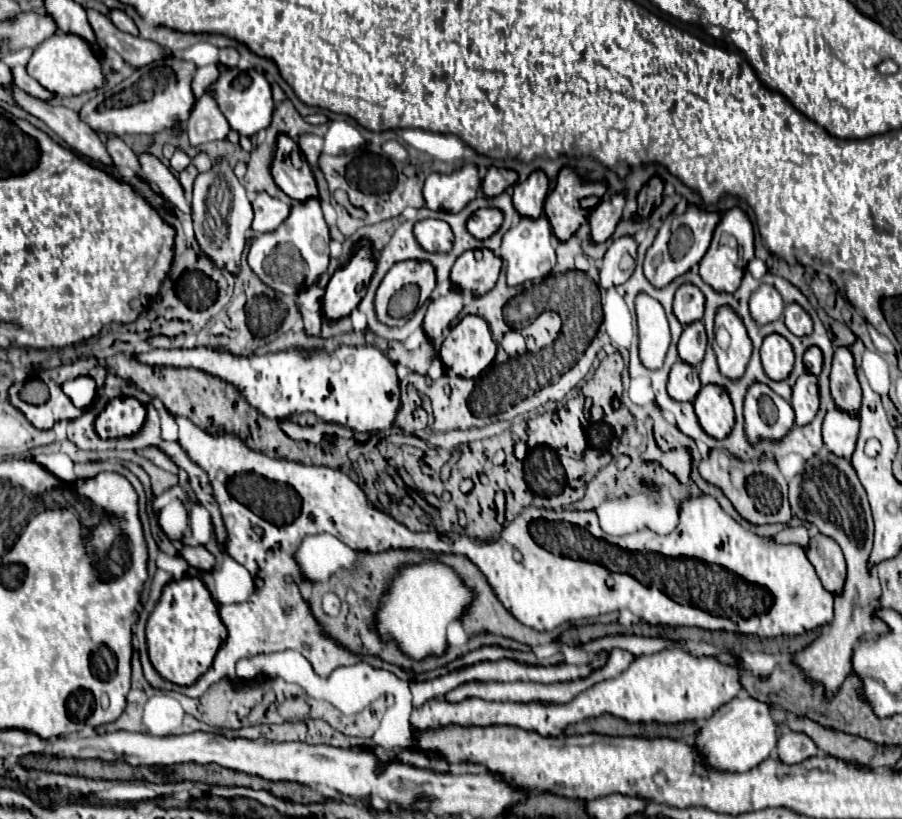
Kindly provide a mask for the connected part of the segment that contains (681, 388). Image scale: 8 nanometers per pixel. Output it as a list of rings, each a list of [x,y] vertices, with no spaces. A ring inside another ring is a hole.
[[[678,361],[672,371],[670,371],[670,379],[668,379],[668,395],[674,401],[694,401],[694,397],[698,395],[698,391],[702,389],[700,379],[698,379],[698,371],[692,365],[686,365],[682,361]]]

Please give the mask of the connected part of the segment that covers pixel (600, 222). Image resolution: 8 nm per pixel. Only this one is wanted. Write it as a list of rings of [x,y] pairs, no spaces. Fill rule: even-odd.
[[[614,195],[608,201],[602,201],[592,213],[590,213],[590,239],[592,243],[604,243],[612,237],[616,225],[622,219],[624,209],[624,197]]]

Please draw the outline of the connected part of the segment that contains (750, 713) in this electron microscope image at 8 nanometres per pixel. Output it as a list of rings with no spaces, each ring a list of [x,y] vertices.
[[[742,693],[730,703],[722,705],[714,717],[702,723],[700,733],[696,735],[696,745],[704,753],[706,763],[724,771],[750,771],[770,757],[778,745],[778,725],[772,717],[774,707]]]

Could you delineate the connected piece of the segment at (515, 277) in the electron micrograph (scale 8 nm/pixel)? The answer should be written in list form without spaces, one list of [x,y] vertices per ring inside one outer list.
[[[542,215],[538,221],[522,217],[520,223],[506,233],[500,247],[500,259],[506,269],[506,283],[508,287],[518,287],[526,281],[544,279],[552,273],[556,267],[556,255],[554,255],[554,233],[550,229],[550,223]]]

